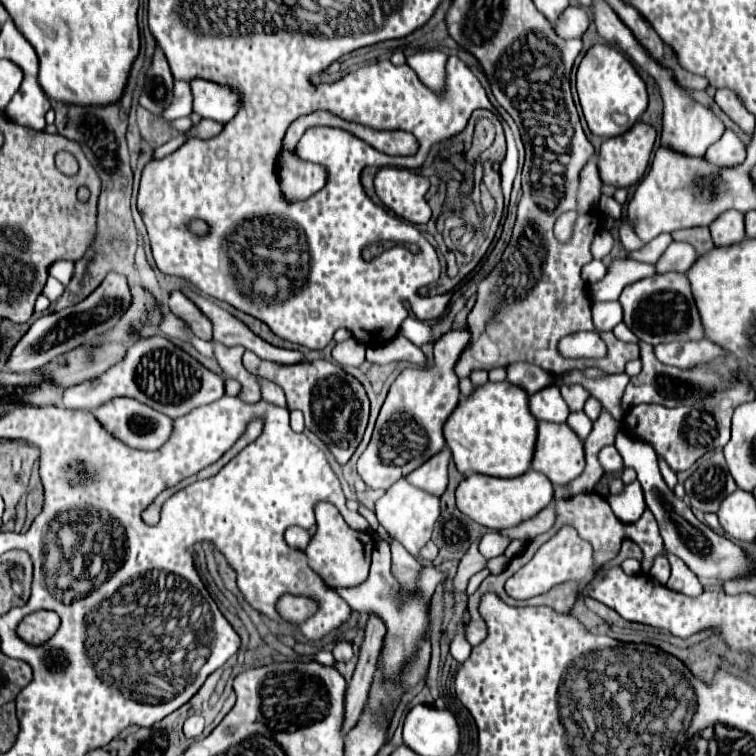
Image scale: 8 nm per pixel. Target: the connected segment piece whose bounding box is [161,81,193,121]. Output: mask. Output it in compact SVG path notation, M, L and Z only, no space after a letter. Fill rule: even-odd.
M175 81L175 97L171 107L165 109L165 113L161 115L163 119L179 119L179 117L187 117L193 111L193 99L191 99L191 85L189 81Z

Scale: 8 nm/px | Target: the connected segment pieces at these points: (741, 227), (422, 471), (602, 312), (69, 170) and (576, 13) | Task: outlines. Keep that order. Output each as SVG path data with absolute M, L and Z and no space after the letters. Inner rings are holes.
M725 211L711 223L711 237L717 247L727 247L745 239L745 215L741 211Z
M445 447L441 453L431 457L427 463L423 463L419 469L411 471L405 479L419 487L421 491L429 491L435 497L441 497L447 489L447 465L451 461L451 451Z
M619 301L593 303L591 313L593 313L593 323L595 323L597 331L611 331L623 319L623 311L621 311Z
M59 152L55 158L57 168L66 175L75 175L78 170L78 162L74 156L68 156L66 152Z
M567 7L553 27L561 39L577 39L587 31L589 15L581 7Z

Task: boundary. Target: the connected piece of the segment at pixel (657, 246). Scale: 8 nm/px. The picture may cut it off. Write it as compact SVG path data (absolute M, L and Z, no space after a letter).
M663 233L663 235L655 237L651 243L647 243L643 249L629 253L629 257L635 261L643 261L643 263L657 263L657 259L663 255L663 251L669 247L671 241L673 241L671 235Z

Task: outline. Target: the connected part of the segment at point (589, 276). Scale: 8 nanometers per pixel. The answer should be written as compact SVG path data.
M591 261L591 263L587 263L585 267L583 267L583 271L581 271L581 275L583 275L583 281L585 283L595 283L595 281L599 281L599 279L603 279L603 275L607 273L607 267L603 265L603 261Z

